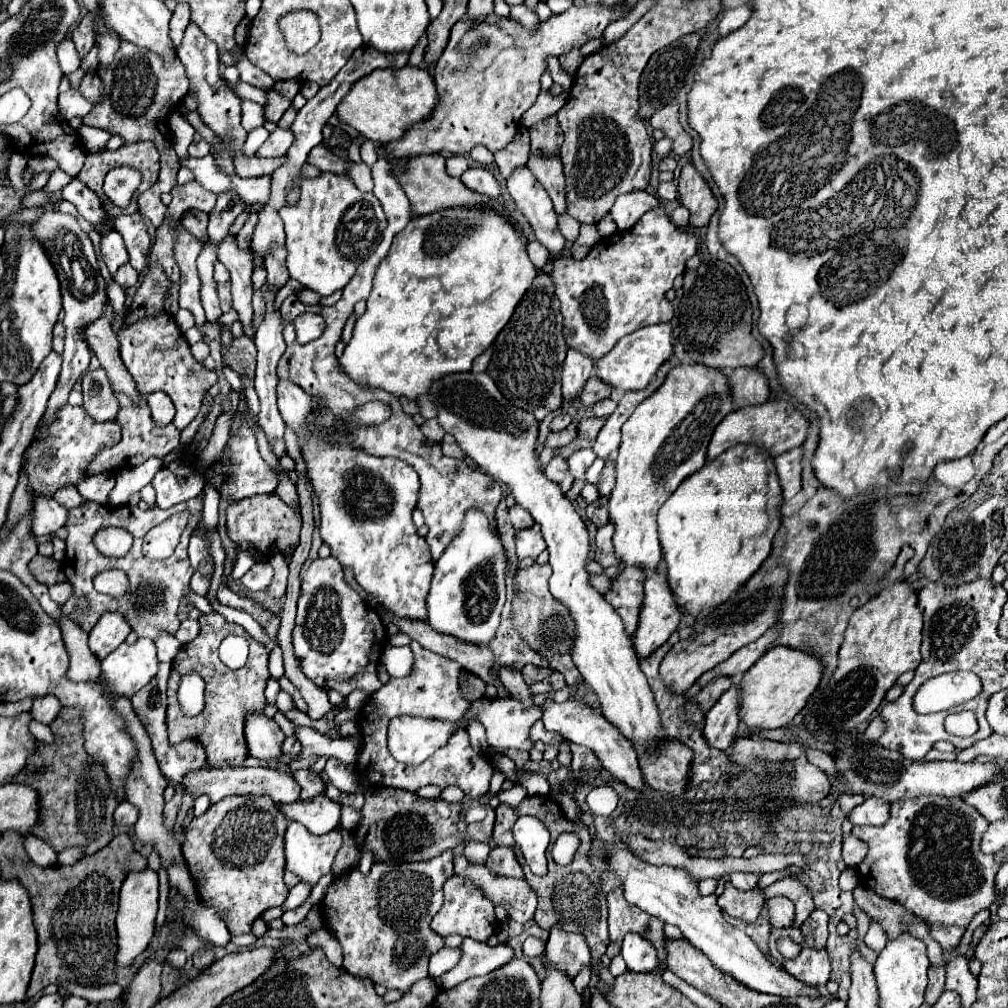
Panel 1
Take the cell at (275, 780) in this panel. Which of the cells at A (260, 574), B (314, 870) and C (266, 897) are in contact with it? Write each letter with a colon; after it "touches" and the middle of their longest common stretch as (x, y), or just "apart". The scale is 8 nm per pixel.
A: apart
B: apart
C: touches (247, 794)

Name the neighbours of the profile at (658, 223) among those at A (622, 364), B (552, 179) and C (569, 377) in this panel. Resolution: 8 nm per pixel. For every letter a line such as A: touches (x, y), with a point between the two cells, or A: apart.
A: touches (630, 333)
B: apart
C: touches (582, 352)

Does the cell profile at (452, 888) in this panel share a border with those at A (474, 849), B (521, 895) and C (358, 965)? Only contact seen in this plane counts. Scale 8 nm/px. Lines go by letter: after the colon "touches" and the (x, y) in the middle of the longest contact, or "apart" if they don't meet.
A: apart
B: touches (477, 886)
C: touches (439, 909)

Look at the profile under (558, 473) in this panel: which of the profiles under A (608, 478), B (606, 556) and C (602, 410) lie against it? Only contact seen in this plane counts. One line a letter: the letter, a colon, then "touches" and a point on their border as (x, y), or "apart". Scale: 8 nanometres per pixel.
A: apart
B: apart
C: apart

